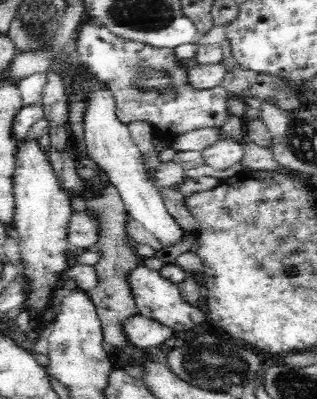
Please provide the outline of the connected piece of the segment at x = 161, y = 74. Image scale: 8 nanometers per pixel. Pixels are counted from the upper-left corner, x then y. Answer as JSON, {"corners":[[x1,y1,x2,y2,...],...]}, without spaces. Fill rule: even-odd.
{"corners":[[90,18,86,22,81,25,77,37,77,55,80,55,78,65,90,75,97,75,113,91,119,121,125,124,146,121,155,127,156,136,164,140,193,129,223,127,230,115,228,103,234,99,223,87,198,91,188,79,187,68,190,68,191,63,181,61,173,50,122,40,122,37,107,31,99,22]]}

